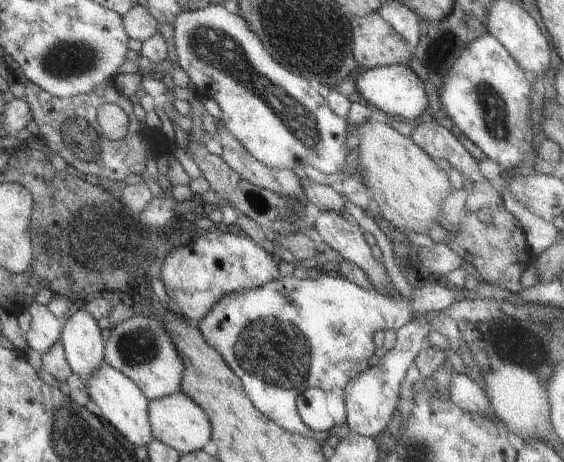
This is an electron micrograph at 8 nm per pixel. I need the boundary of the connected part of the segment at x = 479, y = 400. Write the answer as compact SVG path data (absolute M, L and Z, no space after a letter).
M454 372L449 401L463 411L483 417L490 414L490 403L484 388L468 375Z

